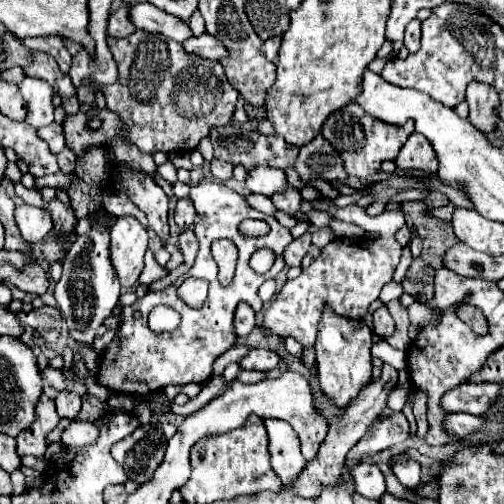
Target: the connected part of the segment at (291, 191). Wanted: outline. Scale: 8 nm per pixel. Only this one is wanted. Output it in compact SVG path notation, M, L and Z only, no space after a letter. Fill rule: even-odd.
M286 184L286 190L278 190L278 194L272 194L272 202L274 202L276 210L282 210L292 216L294 212L300 210L300 202L302 202L300 188Z

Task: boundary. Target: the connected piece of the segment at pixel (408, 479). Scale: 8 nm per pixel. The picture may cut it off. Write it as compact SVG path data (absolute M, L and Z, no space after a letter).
M400 454L396 456L396 462L394 462L394 474L396 478L406 486L406 488L418 488L422 484L420 480L420 464L412 458L408 458L406 454Z

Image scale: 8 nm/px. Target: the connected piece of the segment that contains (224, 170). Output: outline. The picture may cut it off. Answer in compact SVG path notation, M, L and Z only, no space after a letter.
M212 160L212 174L216 180L230 180L232 178L232 170L234 166L230 166L230 162L224 160Z

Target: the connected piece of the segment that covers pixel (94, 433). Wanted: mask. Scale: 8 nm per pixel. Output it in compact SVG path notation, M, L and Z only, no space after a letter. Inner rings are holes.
M72 420L70 426L64 430L62 434L62 442L66 444L66 448L74 446L90 446L98 440L98 426L94 426L92 422L76 422Z

